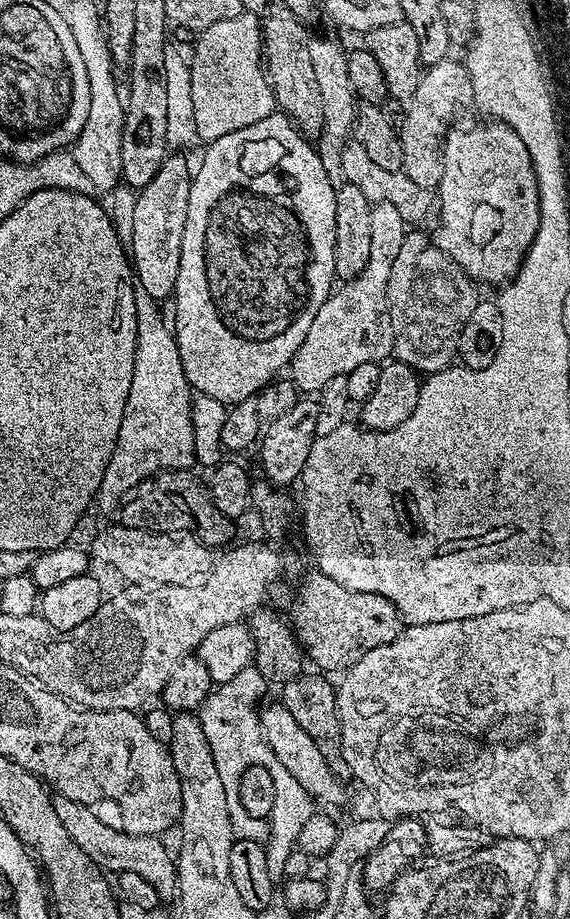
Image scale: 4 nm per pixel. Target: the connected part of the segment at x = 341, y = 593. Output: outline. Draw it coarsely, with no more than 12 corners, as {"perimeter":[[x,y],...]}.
{"perimeter":[[328,592],[328,624],[294,629],[311,663],[347,665],[400,633],[373,592]]}

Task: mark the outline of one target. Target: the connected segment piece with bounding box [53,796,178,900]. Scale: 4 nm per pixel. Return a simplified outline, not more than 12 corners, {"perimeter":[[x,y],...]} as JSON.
{"perimeter":[[57,797],[70,838],[104,871],[134,872],[166,900],[178,868],[155,836],[102,822]]}

